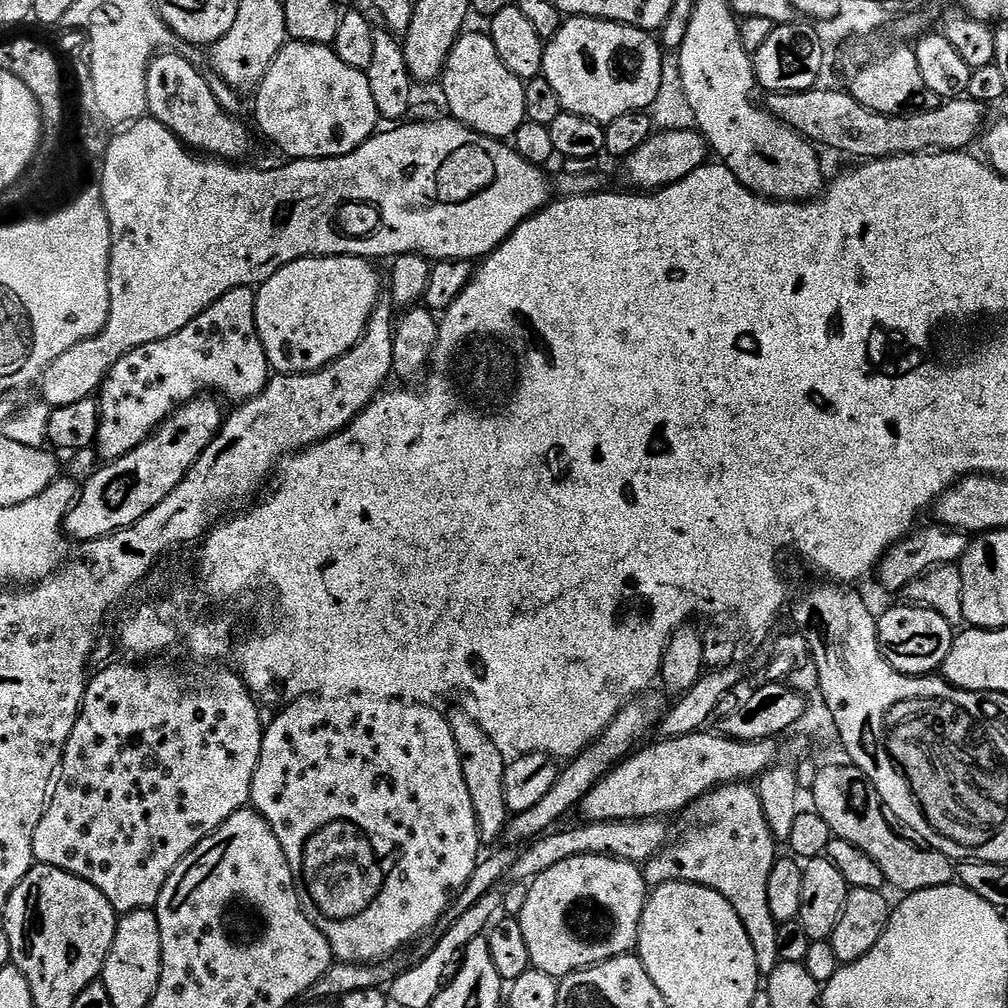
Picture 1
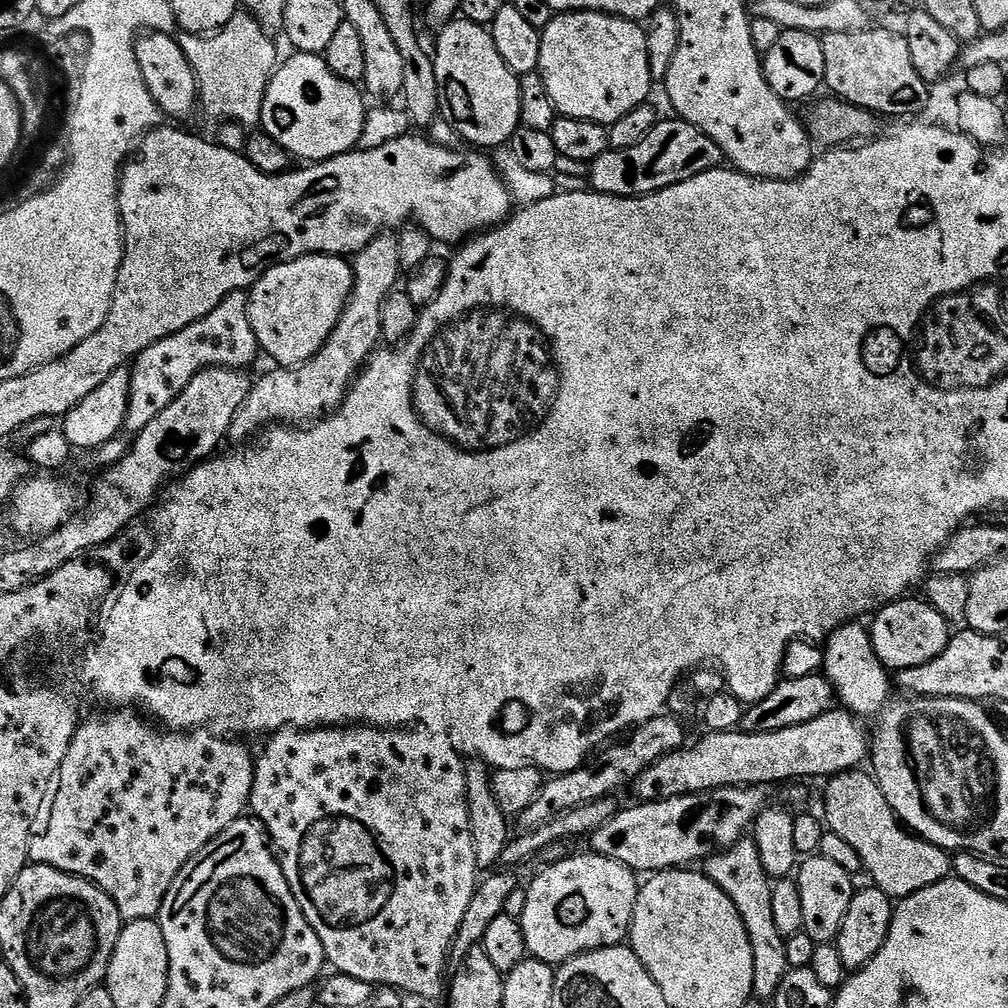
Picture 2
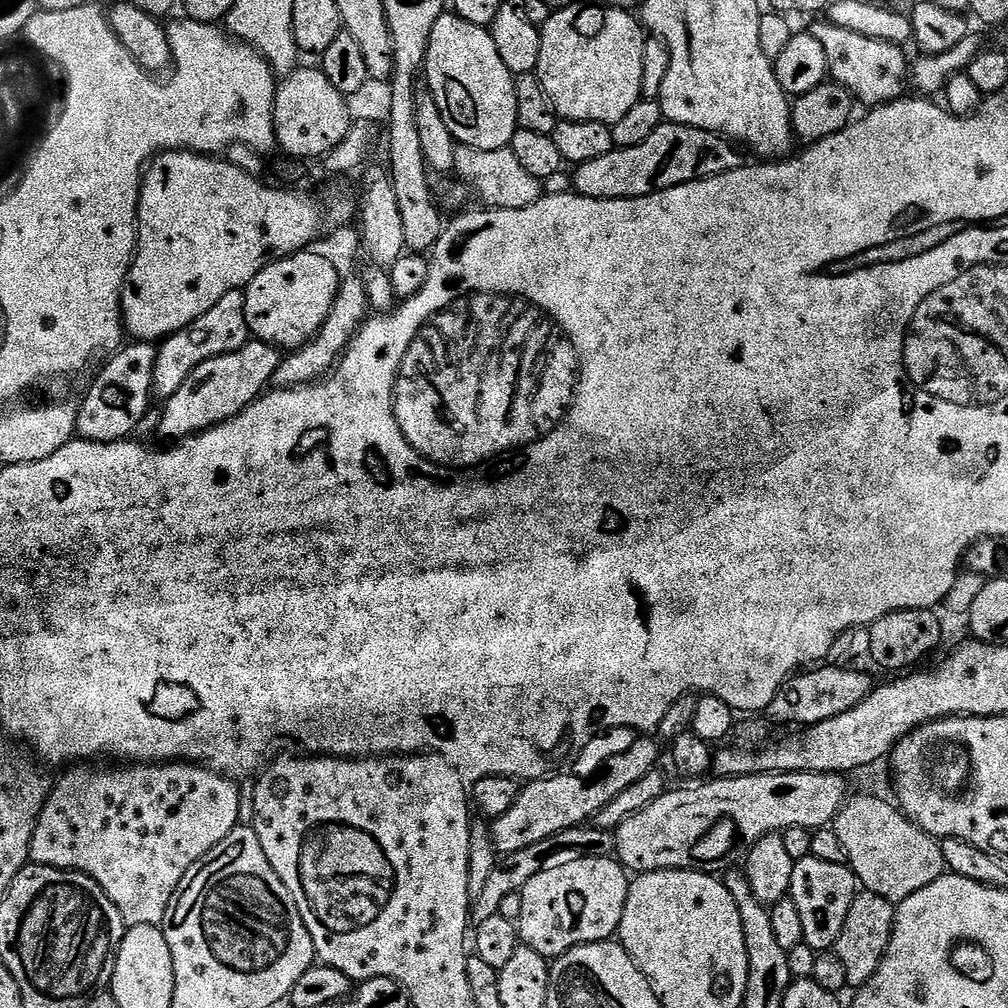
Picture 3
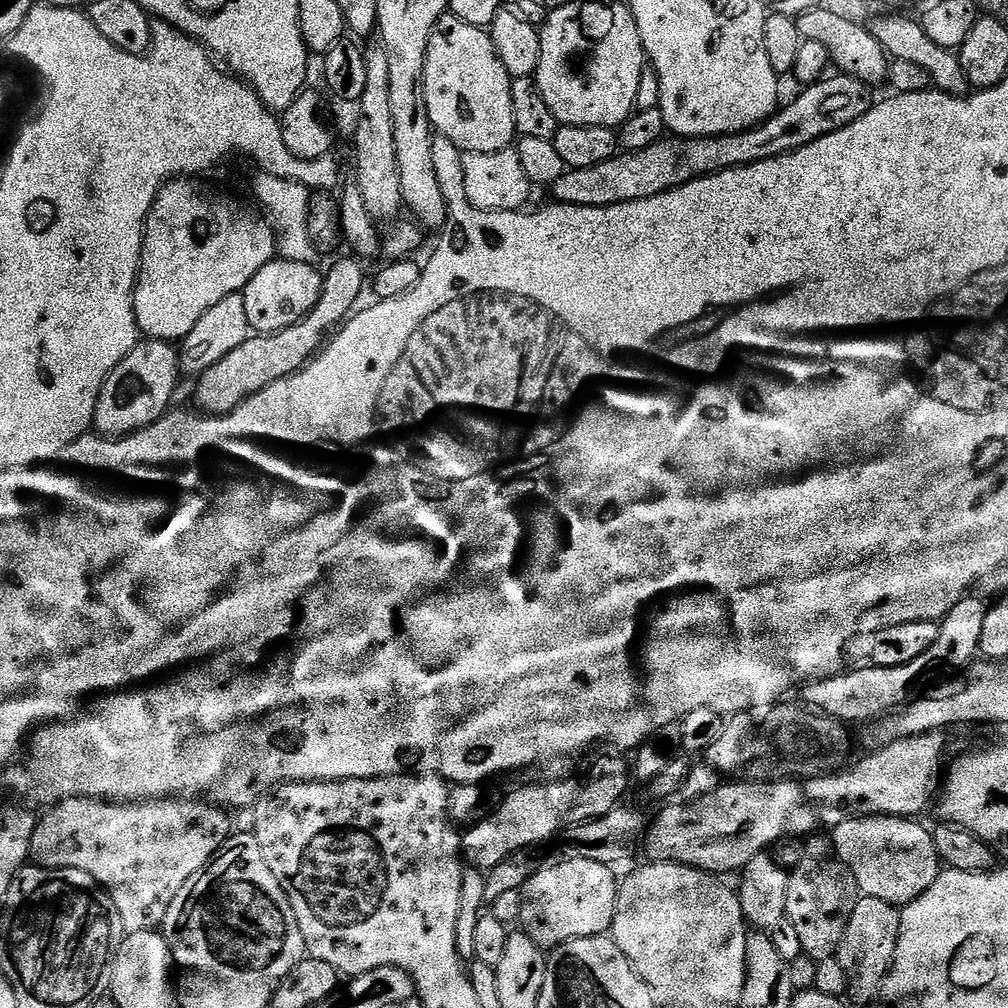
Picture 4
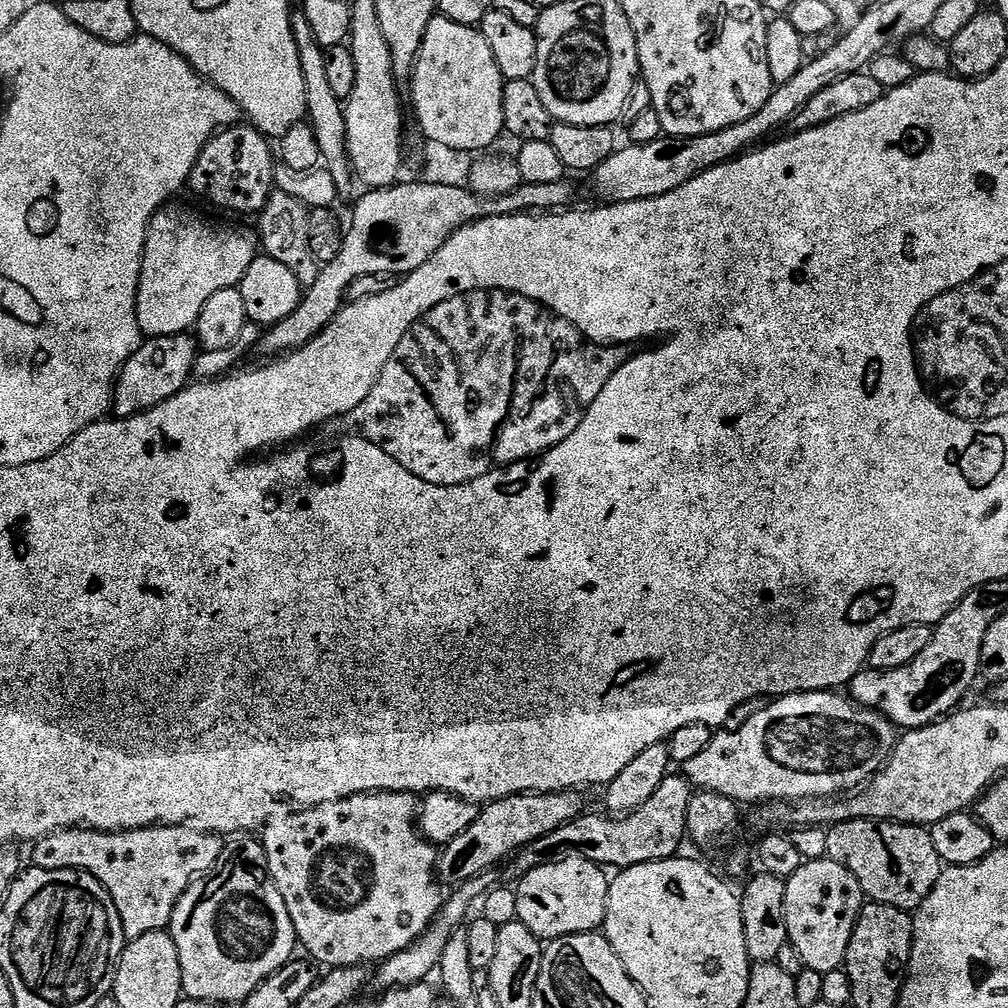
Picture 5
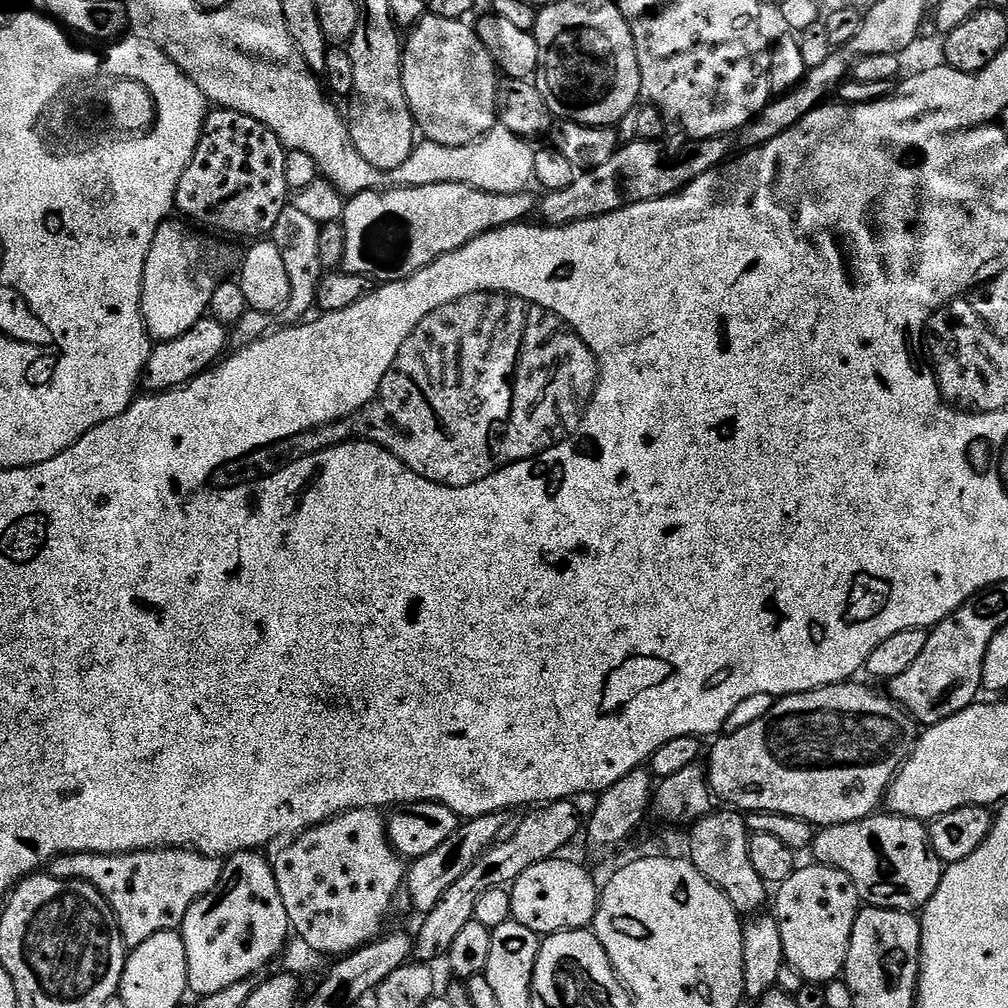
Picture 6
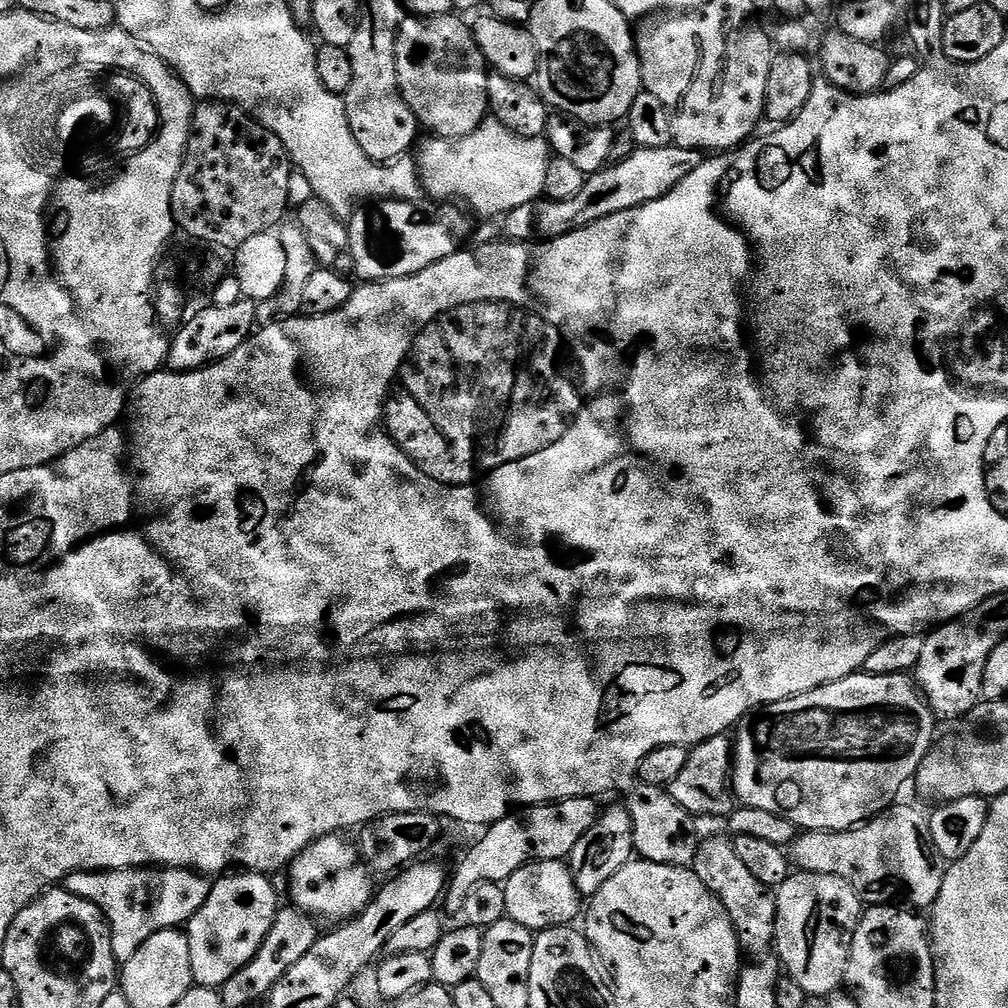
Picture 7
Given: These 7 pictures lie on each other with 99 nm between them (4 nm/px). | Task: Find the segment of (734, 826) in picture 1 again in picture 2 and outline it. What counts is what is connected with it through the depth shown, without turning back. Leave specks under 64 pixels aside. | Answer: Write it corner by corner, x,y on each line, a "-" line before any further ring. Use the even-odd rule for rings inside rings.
751,838
739,840
725,852
718,852
703,861
703,871
734,902
738,914
748,931
754,954
754,986
753,997
758,1001
771,1001
775,997
778,986
782,986
782,978
790,971
786,962
786,937
778,934
778,925
774,923
774,913
770,903
773,881
762,866
762,857
758,855
756,841

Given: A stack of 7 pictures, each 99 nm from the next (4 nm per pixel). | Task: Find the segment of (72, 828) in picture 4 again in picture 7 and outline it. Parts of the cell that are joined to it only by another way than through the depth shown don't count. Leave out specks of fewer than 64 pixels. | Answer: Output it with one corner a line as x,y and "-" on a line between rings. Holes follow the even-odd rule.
159,866
110,869
100,872
71,872
62,882
62,887
67,892
78,894
78,898
86,898
94,902
94,906
104,911
110,926
110,942
114,946
114,958
117,962
134,958
134,954
138,954
138,946
142,946
146,938
167,928
180,928
187,925
188,921
194,918
194,914
202,910
212,886
213,881
207,875
194,872
190,868
161,868

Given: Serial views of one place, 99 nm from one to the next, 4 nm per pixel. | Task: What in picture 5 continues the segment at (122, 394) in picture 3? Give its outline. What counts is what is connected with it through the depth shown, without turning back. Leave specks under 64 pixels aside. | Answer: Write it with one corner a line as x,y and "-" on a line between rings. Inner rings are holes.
188,334
145,339
138,351
124,363
114,381
115,415
120,418
136,416
177,396
193,375
197,353
197,341

